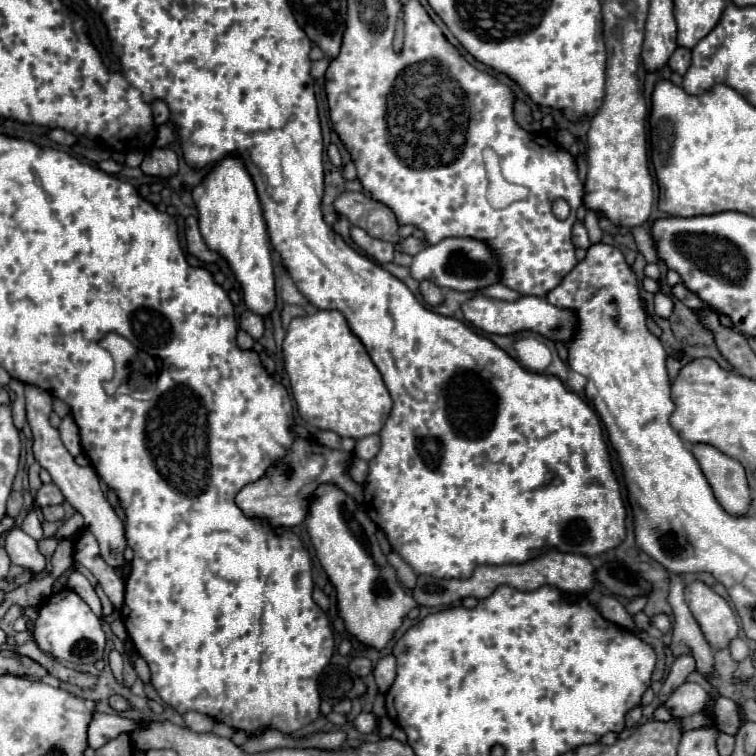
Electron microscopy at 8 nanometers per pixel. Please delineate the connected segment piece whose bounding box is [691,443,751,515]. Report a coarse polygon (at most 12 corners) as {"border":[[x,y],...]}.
{"border":[[695,443],[717,501],[731,515],[751,505],[745,469],[719,449]]}

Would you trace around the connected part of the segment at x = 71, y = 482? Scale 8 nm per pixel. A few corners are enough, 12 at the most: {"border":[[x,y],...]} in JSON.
{"border":[[25,385],[33,453],[127,577],[125,523],[97,471],[75,463],[51,427],[51,395]]}

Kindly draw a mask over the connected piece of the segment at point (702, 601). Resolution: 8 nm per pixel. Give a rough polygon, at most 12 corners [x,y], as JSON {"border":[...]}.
{"border":[[687,583],[685,601],[711,647],[737,637],[735,613],[709,585]]}

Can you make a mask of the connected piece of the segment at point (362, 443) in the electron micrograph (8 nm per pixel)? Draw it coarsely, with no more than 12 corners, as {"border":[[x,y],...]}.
{"border":[[379,435],[357,439],[355,457],[371,461],[379,451]]}

